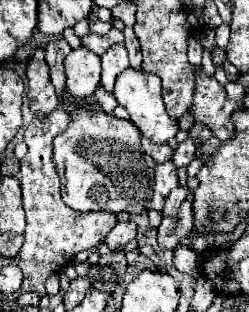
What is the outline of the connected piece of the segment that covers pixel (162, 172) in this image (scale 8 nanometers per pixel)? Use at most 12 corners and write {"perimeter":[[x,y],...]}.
{"perimeter":[[172,161],[156,165],[152,207],[162,209],[168,193],[178,185]]}

